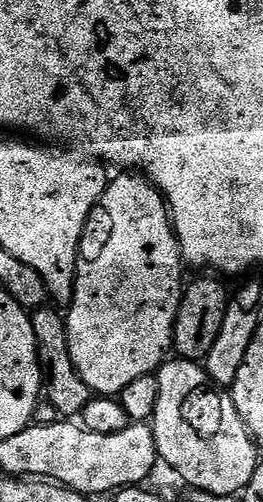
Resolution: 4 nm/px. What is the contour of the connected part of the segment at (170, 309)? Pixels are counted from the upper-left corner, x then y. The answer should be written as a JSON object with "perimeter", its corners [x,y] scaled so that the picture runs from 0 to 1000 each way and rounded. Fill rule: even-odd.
{"perimeter":[[[460,343],[449,355],[411,365],[399,375],[399,388],[384,392],[380,416],[399,416],[399,426],[414,432],[414,476],[399,482],[399,492],[369,506],[357,522],[312,520],[293,532],[293,564],[278,568],[278,600],[259,604],[255,631],[247,633],[247,657],[262,665],[262,707],[278,719],[278,729],[300,741],[316,765],[369,789],[456,789],[468,773],[498,765],[498,757],[529,757],[529,749],[593,745],[612,735],[616,721],[646,711],[658,697],[658,655],[665,637],[681,622],[688,588],[696,584],[696,560],[688,562],[688,530],[696,516],[688,496],[673,484],[673,464],[658,460],[658,438],[643,430],[643,412],[608,378],[567,361],[563,355],[521,343]]]}

